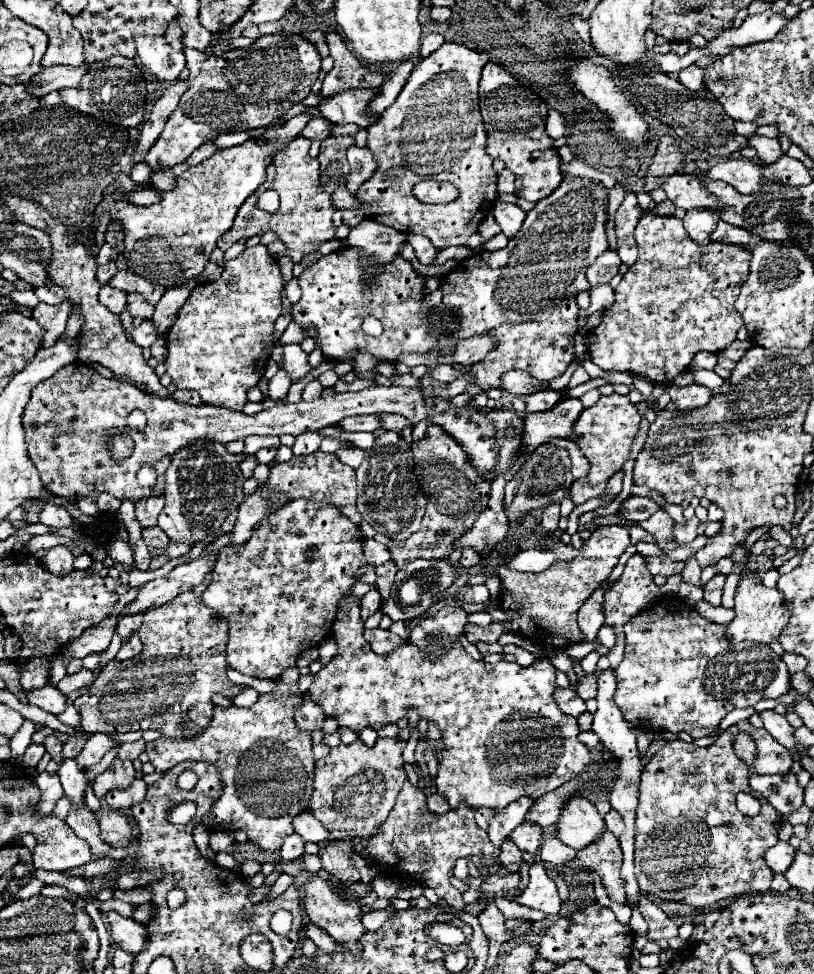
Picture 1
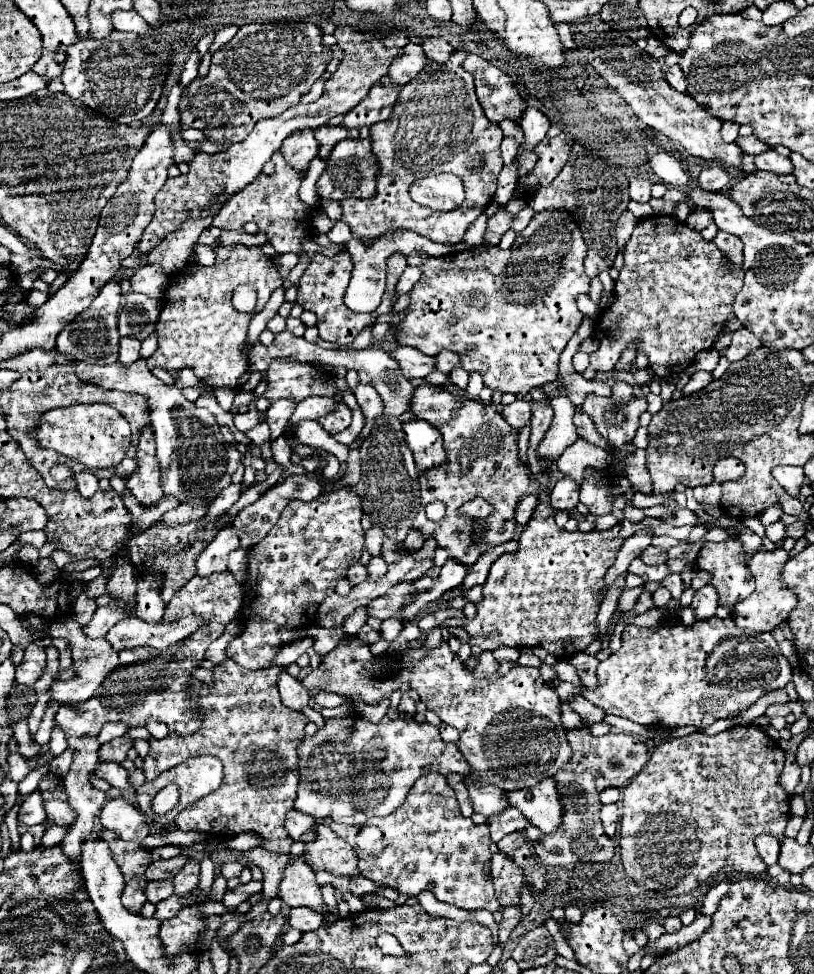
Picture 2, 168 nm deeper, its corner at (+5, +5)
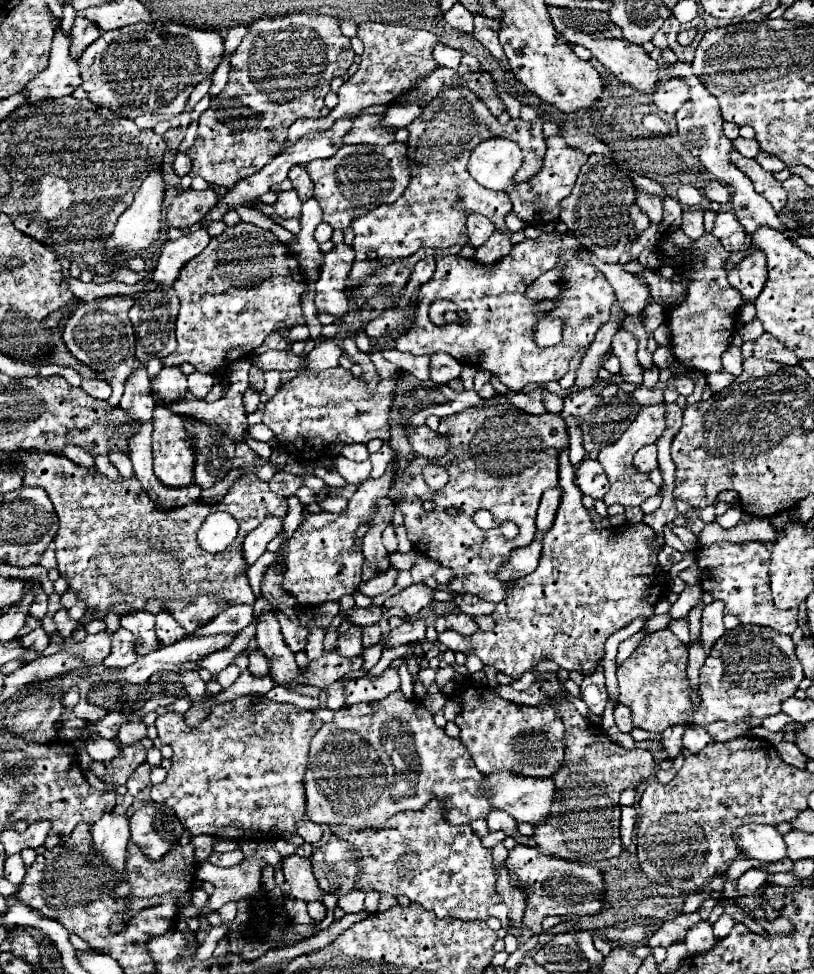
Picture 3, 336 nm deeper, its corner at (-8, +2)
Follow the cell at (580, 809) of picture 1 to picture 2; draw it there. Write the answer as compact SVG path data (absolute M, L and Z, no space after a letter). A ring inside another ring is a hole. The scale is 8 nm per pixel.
M543 779L543 781L539 781L539 785L533 785L533 787L527 787L527 789L519 789L519 791L511 791L507 795L509 795L511 807L519 807L519 811L541 833L555 833L561 827L561 823L563 823L563 803L561 803L561 795L559 795L557 785L555 785L553 779Z

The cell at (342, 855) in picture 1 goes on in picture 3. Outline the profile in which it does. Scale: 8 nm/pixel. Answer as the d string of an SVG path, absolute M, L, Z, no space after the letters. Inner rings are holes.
M332 836L324 846L316 848L310 856L312 872L320 890L332 894L348 894L354 890L358 876L358 852L344 840Z

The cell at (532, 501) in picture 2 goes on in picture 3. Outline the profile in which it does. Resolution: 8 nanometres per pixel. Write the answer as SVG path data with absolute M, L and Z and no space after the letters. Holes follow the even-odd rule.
M548 488L544 494L542 494L542 500L540 500L540 508L538 508L538 516L536 516L536 526L538 530L546 532L548 528L552 528L554 524L554 518L556 518L556 510L560 506L560 498L562 498L562 492L560 488Z

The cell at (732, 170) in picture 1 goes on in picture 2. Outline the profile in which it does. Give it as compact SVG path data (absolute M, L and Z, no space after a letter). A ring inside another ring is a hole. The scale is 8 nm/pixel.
M711 165L711 167L703 167L701 175L699 175L699 185L703 185L703 189L725 189L729 183L729 171L721 165Z

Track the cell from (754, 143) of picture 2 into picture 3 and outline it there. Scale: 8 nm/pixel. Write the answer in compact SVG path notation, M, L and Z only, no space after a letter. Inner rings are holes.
M744 138L732 140L732 146L734 146L742 156L748 156L748 158L754 158L756 152L760 150L760 146L758 146L754 140L744 140Z

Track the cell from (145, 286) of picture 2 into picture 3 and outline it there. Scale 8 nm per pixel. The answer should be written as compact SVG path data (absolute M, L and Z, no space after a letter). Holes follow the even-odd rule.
M194 230L178 240L170 240L162 246L160 260L154 268L152 280L158 284L174 284L180 268L184 262L188 262L192 256L200 254L210 242L210 236L206 230Z

